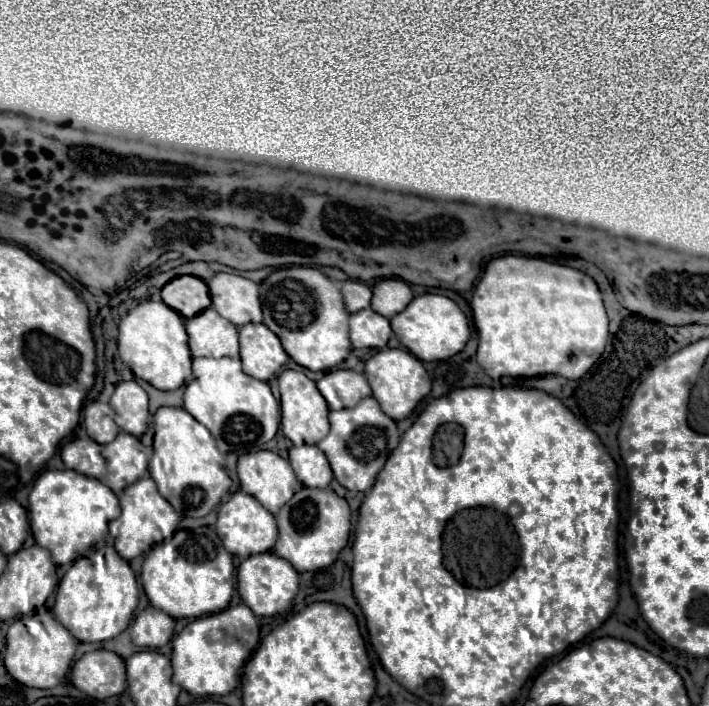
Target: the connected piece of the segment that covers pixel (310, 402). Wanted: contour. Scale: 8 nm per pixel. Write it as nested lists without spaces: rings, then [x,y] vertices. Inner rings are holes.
[[[283,371],[279,375],[279,391],[280,429],[285,437],[289,437],[295,447],[317,445],[317,441],[321,441],[321,437],[325,437],[325,433],[329,433],[329,419],[327,419],[329,407],[327,407],[327,401],[321,397],[319,389],[315,387],[315,383],[299,371]]]

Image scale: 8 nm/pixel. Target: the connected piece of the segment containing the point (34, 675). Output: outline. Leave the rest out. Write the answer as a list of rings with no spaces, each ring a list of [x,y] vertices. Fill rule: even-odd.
[[[43,606],[33,614],[33,617],[19,617],[19,619],[22,619],[24,625],[17,619],[9,627],[9,631],[7,631],[5,667],[7,667],[9,675],[15,681],[23,683],[27,687],[51,689],[51,687],[63,683],[65,677],[67,677],[67,673],[69,673],[69,667],[73,663],[75,647],[79,643],[79,641],[75,641],[73,635],[69,635],[69,631],[59,621],[53,619],[53,614],[49,610]],[[33,638],[37,642],[37,645],[35,645]],[[33,653],[35,653],[35,659],[31,659]]]

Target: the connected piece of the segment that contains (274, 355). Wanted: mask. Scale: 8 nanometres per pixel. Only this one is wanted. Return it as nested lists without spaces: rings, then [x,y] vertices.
[[[263,323],[239,327],[239,345],[243,371],[261,381],[269,381],[289,361],[279,337]]]

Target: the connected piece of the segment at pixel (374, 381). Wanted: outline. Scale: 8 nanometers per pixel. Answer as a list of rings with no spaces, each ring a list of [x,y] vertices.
[[[381,349],[365,363],[365,377],[371,385],[373,397],[379,401],[383,413],[401,421],[411,415],[415,405],[431,391],[431,377],[425,371],[423,363],[405,349]]]

